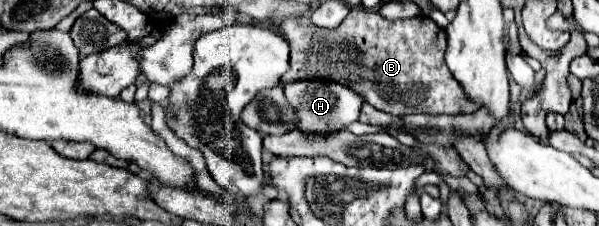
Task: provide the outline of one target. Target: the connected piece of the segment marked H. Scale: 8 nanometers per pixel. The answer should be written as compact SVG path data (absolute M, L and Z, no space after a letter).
M303 80L285 86L285 96L289 104L295 108L299 118L299 128L307 132L329 132L329 130L343 130L349 122L359 118L359 108L363 98L357 96L347 86L325 82L325 80Z

